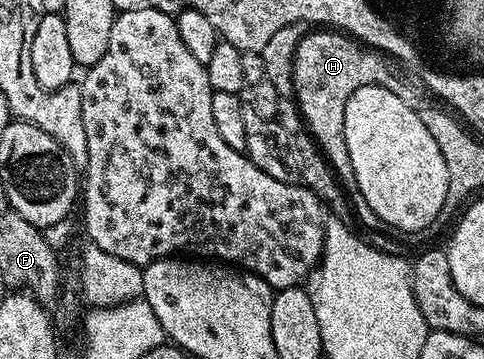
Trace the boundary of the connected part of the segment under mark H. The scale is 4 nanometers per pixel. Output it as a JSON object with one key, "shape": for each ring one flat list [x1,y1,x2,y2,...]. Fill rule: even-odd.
{"shape":[[310,32,298,44,294,56,292,97,295,99,296,107,301,111,305,129,316,142,318,150,324,155,349,199,356,214,356,221,361,226,370,226,373,230,382,229,381,218,375,216,375,212,371,212,371,204,363,200,363,192,359,192,359,180,355,180,355,168,351,168,351,152,347,152,347,136,343,128,347,100,351,100,351,96,359,92,359,88,382,86,395,92,395,96,399,96,403,104,420,111,421,94,411,83,404,82,399,75,393,74,392,68,384,62,386,59,378,51,344,32,321,33,325,34]]}

